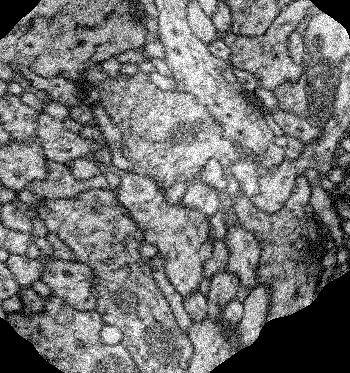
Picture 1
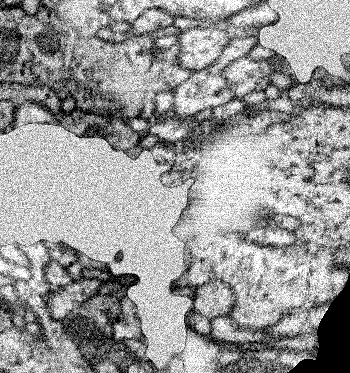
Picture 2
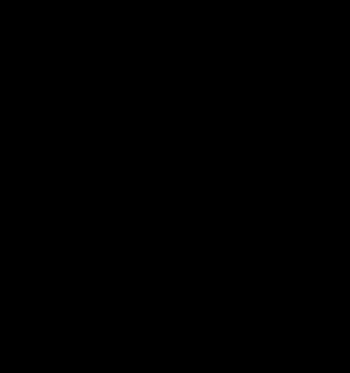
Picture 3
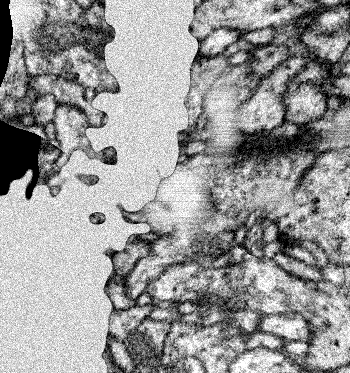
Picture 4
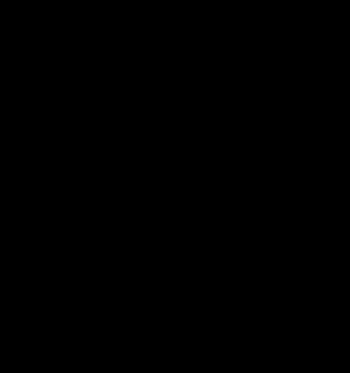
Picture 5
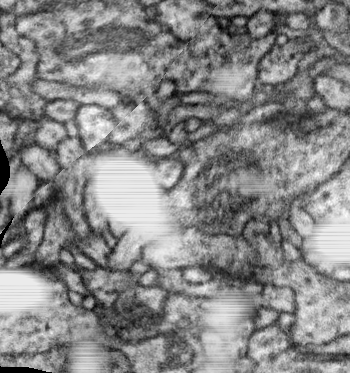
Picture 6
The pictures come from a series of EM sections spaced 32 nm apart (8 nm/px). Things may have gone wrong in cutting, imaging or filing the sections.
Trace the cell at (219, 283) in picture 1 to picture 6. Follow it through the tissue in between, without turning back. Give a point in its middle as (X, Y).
(50, 131)

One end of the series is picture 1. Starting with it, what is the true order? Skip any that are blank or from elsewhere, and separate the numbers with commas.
1, 2, 4, 6

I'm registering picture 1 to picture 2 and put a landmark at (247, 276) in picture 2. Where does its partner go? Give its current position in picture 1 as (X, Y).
(175, 1)

